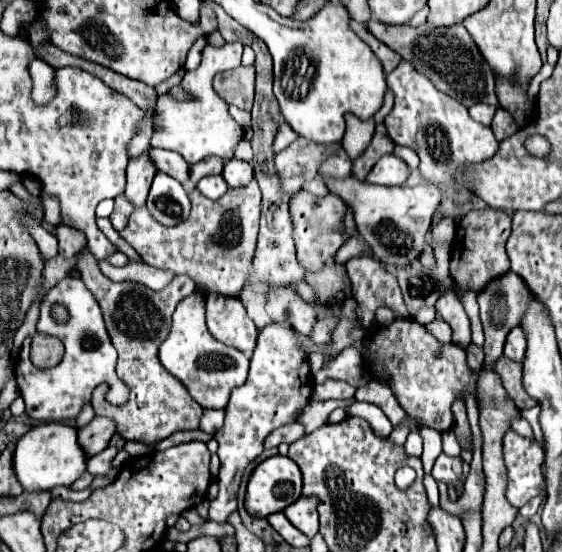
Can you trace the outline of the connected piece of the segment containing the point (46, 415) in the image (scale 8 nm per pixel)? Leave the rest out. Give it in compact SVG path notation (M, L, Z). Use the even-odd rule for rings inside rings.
M64 277L56 283L42 301L42 313L36 329L46 335L54 335L64 343L64 357L56 367L38 369L30 361L30 343L32 337L24 339L20 355L16 359L16 383L18 391L26 403L26 415L38 421L64 421L72 419L80 413L82 405L90 401L92 391L100 383L108 383L110 389L107 401L114 406L123 405L129 398L129 388L116 377L116 349L108 337L104 327L102 311L94 295L86 289L86 285L78 277ZM62 305L68 311L68 321L60 323L52 317L52 307Z

